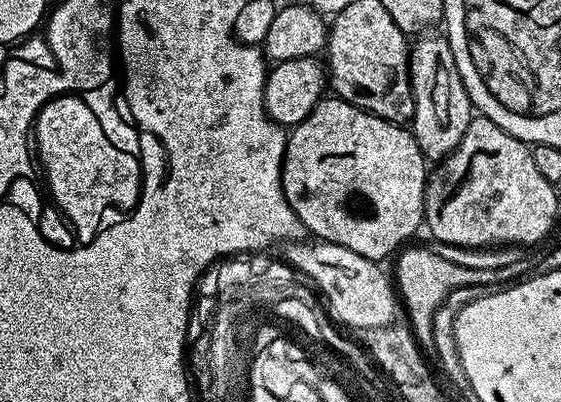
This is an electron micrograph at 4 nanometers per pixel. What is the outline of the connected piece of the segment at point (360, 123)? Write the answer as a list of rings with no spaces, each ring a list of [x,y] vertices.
[[[324,98],[320,100],[317,107],[314,108],[302,122],[294,125],[294,127],[290,129],[287,137],[287,152],[283,156],[283,193],[289,202],[289,206],[293,206],[297,218],[301,218],[304,229],[306,229],[310,235],[312,232],[312,234],[315,235],[312,237],[318,238],[320,241],[336,244],[337,246],[345,246],[349,250],[353,250],[353,254],[361,254],[365,258],[376,262],[383,262],[383,259],[385,259],[391,251],[394,253],[396,250],[402,249],[404,245],[408,243],[406,240],[409,239],[418,228],[422,229],[424,227],[423,199],[425,198],[425,190],[427,189],[428,175],[428,161],[423,159],[423,155],[417,146],[414,135],[412,135],[406,127],[393,124],[390,120],[377,118],[373,113],[361,110],[357,106],[353,106],[349,102],[338,98]]]

